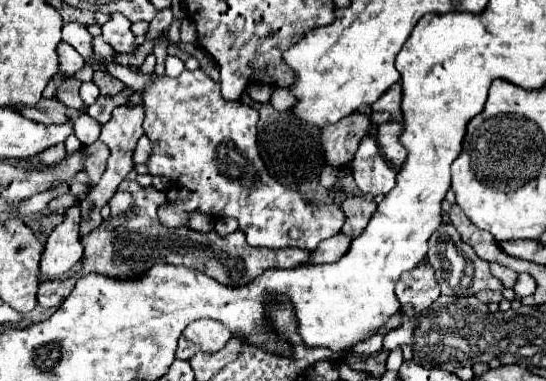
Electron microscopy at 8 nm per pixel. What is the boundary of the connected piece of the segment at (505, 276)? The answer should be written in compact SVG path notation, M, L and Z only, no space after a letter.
M491 263L491 273L505 285L505 287L513 287L517 281L517 273L509 267L503 267L499 263Z

